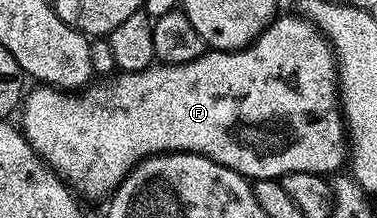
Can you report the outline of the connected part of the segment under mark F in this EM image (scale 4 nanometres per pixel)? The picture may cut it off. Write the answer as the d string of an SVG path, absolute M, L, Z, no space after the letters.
M275 19L270 22L265 32L260 34L253 45L237 51L207 51L193 62L181 65L155 64L153 68L140 69L135 73L119 72L117 75L107 76L99 85L87 84L79 97L73 97L73 92L63 91L58 87L34 87L25 94L20 105L22 125L20 132L26 138L31 149L54 173L66 183L75 194L83 193L86 197L102 197L113 194L122 184L131 169L139 161L164 153L198 153L201 157L236 171L247 179L280 179L289 173L304 171L327 175L333 171L338 163L338 149L330 142L330 93L332 97L332 82L336 73L332 68L332 55L329 46L324 42L320 33L308 23L299 21L281 21Z

